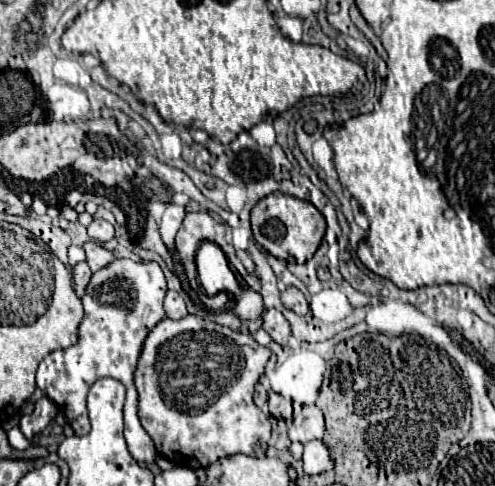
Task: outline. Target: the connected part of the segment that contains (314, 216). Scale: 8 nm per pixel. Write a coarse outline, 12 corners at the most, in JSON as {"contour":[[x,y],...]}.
{"contour":[[274,192],[254,206],[254,240],[304,264],[326,222],[312,202]]}

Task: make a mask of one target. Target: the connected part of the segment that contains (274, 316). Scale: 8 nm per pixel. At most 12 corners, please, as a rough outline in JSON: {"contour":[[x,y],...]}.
{"contour":[[280,310],[262,314],[264,330],[278,344],[288,344],[290,322]]}

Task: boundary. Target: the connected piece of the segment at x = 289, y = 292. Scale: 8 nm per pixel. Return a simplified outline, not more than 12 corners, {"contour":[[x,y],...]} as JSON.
{"contour":[[298,288],[282,292],[282,304],[296,314],[308,312],[308,300]]}

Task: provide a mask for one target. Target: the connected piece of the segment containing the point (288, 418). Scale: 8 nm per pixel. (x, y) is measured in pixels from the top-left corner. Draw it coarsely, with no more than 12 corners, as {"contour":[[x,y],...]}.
{"contour":[[268,392],[268,409],[286,426],[293,421],[290,400],[276,392]]}

